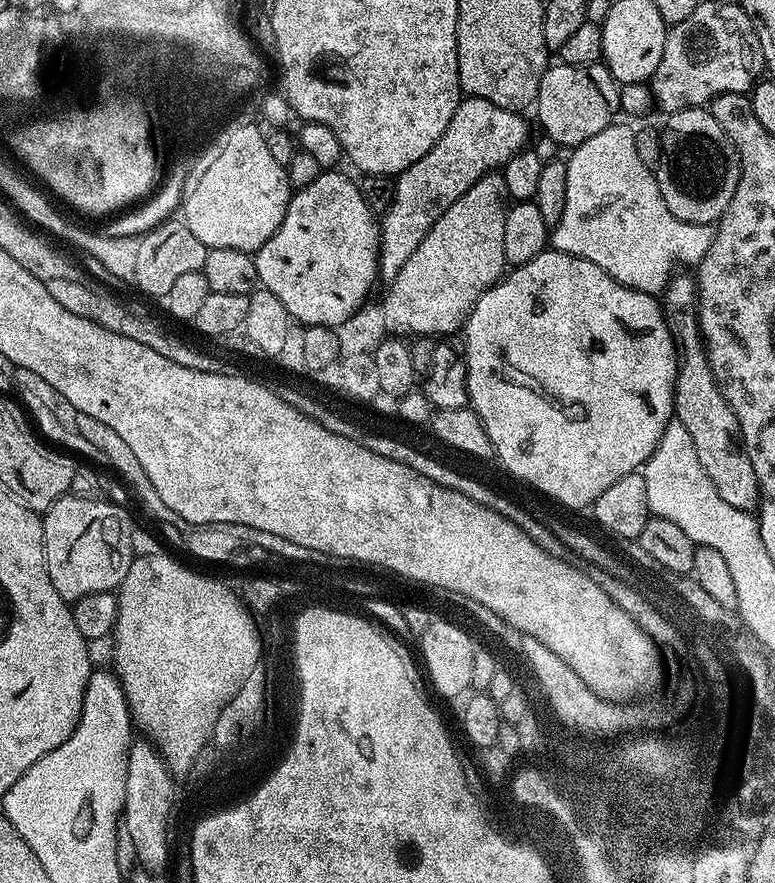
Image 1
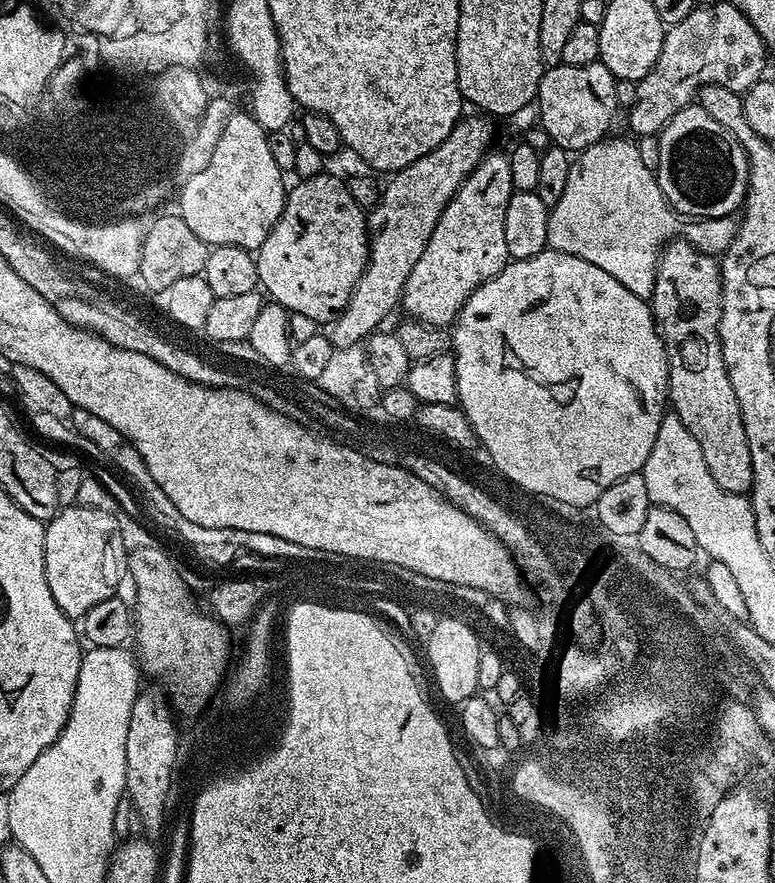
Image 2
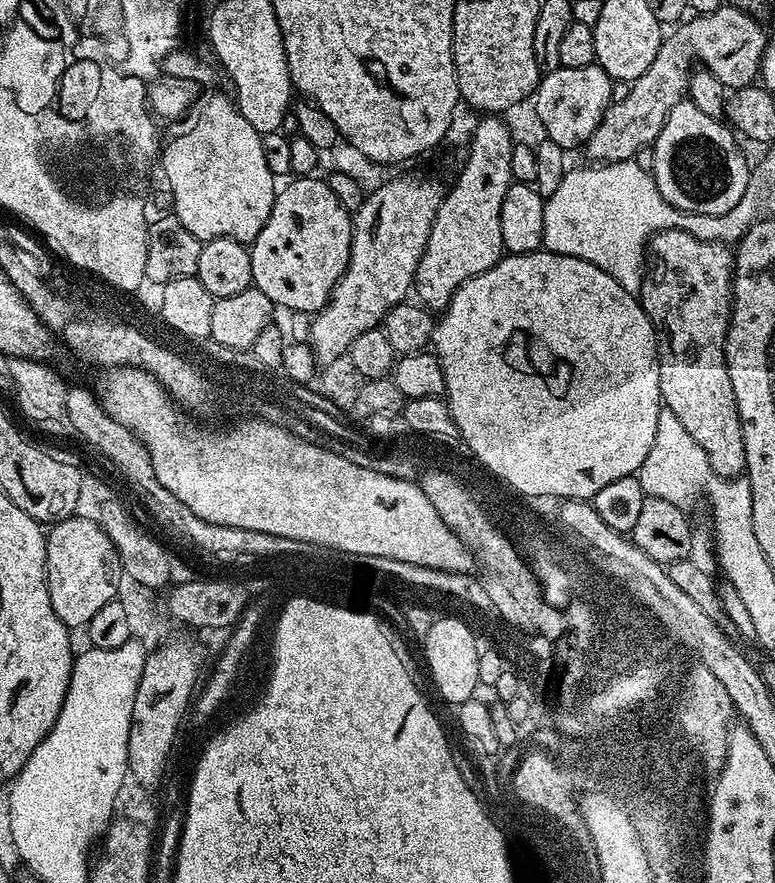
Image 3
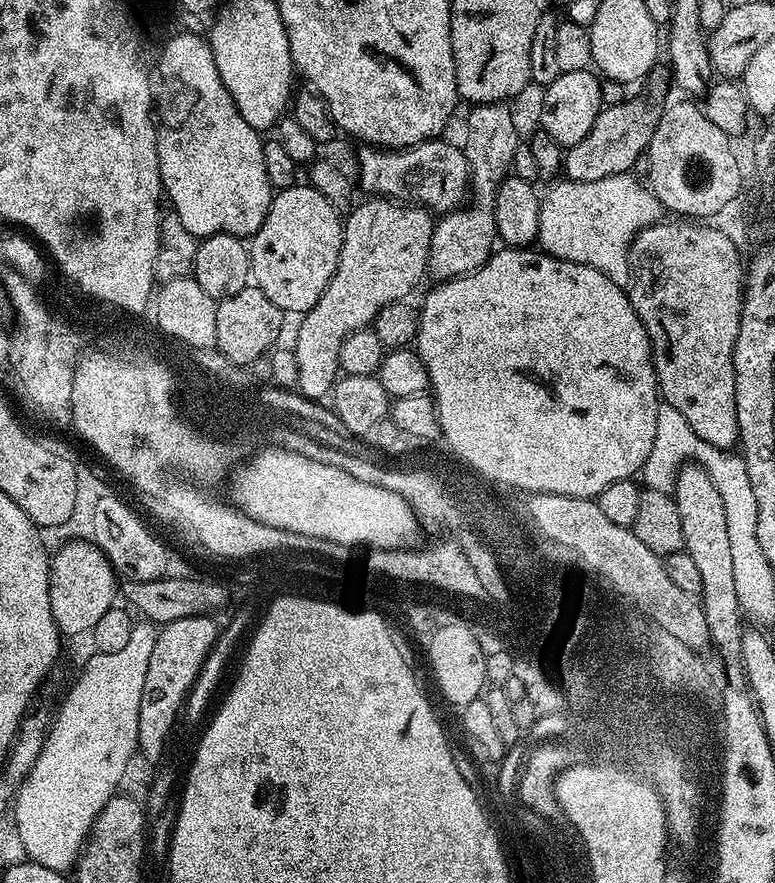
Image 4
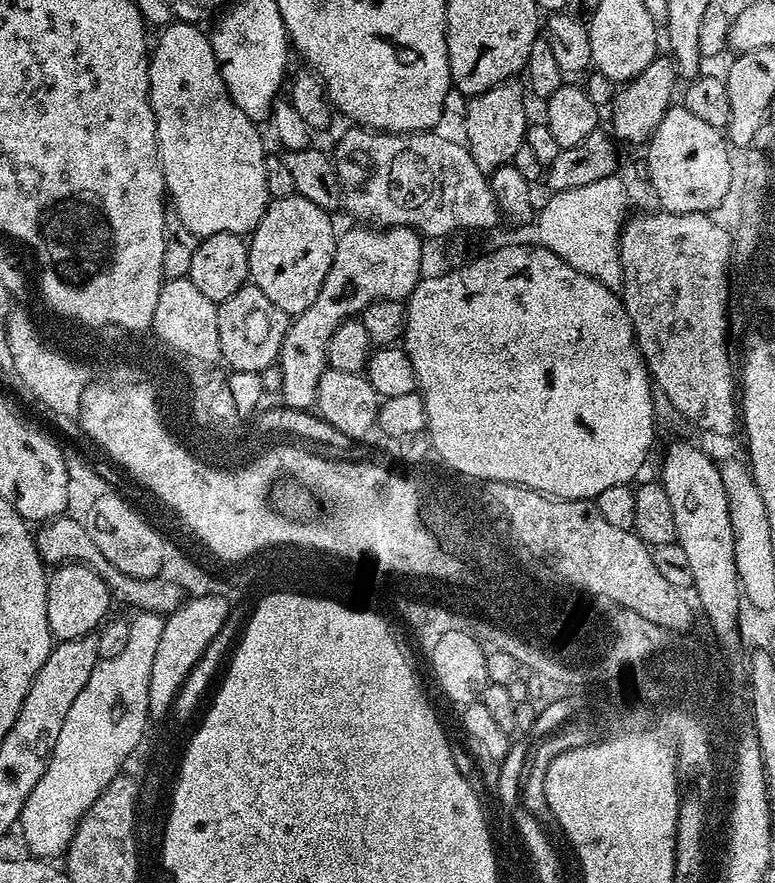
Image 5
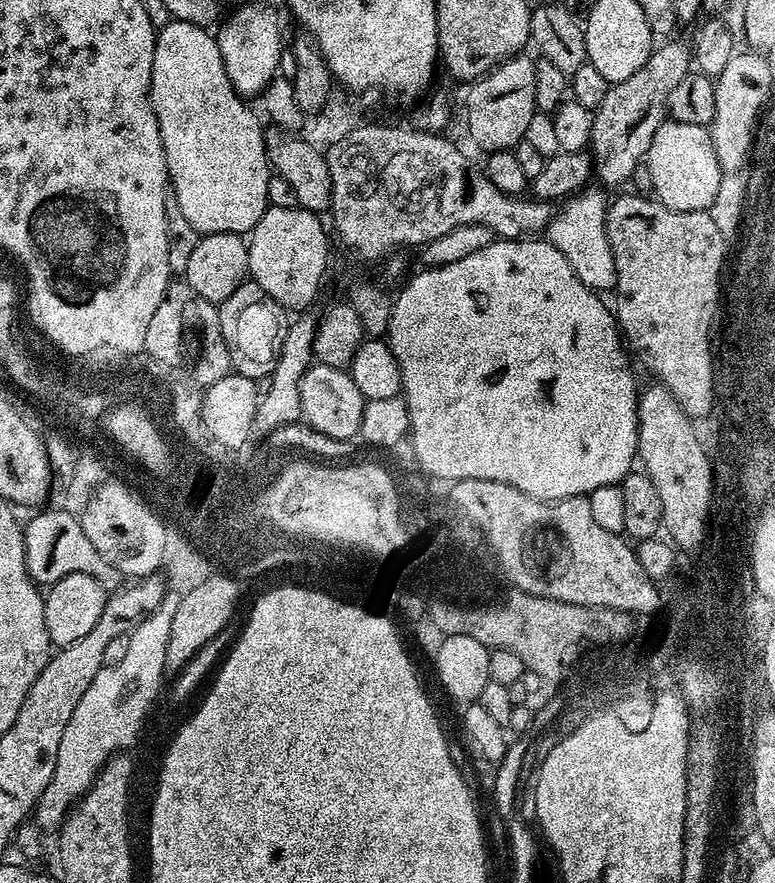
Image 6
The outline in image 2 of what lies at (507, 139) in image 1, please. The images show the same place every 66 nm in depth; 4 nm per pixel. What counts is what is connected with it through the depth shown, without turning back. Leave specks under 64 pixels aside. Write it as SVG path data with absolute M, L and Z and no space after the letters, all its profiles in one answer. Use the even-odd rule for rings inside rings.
M484 114L472 115L476 116L465 115L460 119L454 130L450 130L450 134L437 148L430 150L430 154L395 173L389 179L392 181L383 185L380 200L366 216L368 247L364 266L344 307L326 324L326 335L333 349L354 347L367 341L403 301L406 278L410 278L410 270L414 270L418 258L422 258L422 250L426 250L426 242L434 226L438 226L442 210L446 210L462 182L493 147L493 121Z

